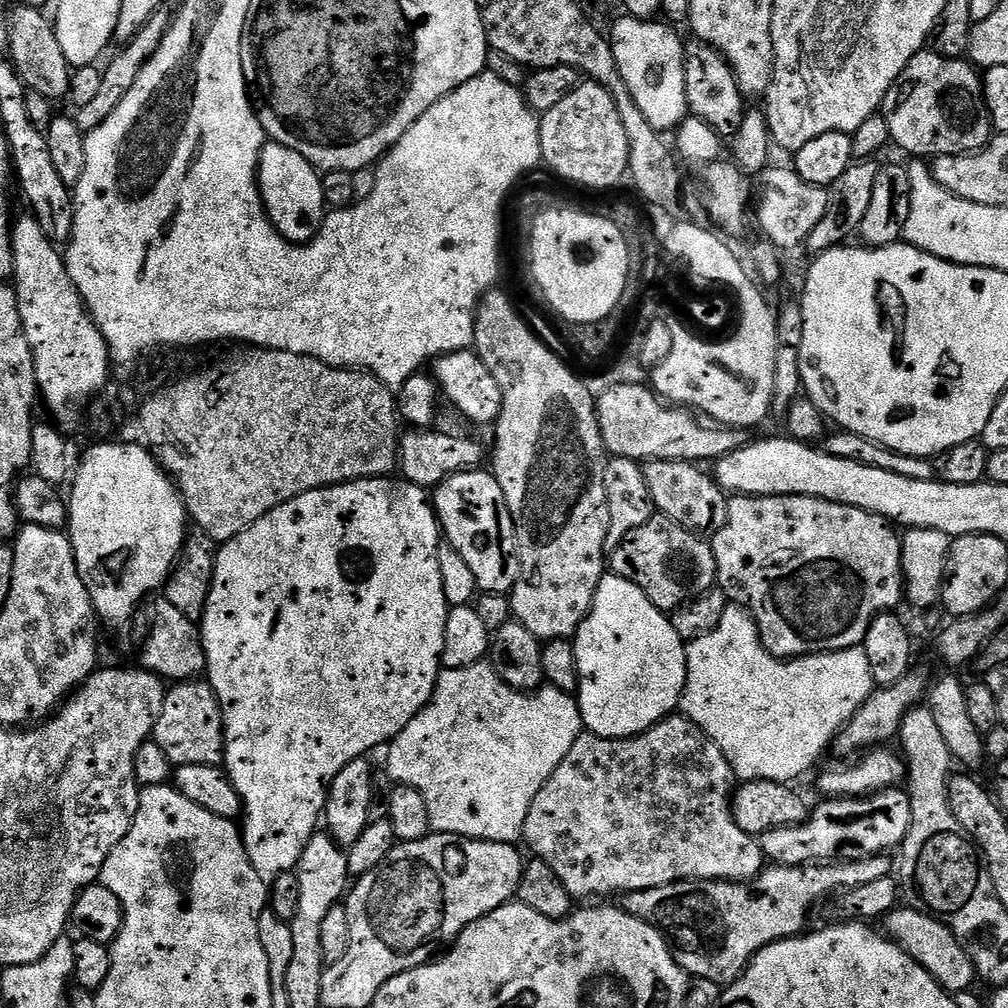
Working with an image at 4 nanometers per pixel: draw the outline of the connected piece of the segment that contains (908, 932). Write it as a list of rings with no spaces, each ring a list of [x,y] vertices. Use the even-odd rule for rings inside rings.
[[[897,906],[883,917],[883,924],[883,931],[901,948],[906,949],[941,984],[945,992],[966,992],[973,987],[972,983],[977,983],[978,977],[971,955],[947,924],[937,920],[935,916],[927,916],[925,912],[907,906]]]

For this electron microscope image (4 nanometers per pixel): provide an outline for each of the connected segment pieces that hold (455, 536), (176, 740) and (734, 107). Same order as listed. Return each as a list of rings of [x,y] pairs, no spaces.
[[[469,470],[448,476],[434,489],[434,507],[436,519],[439,520],[447,543],[451,544],[462,558],[466,558],[466,566],[474,570],[476,587],[481,593],[511,593],[520,577],[520,555],[510,543],[515,541],[516,527],[510,518],[510,510],[506,506],[506,498],[502,494],[502,486],[498,486],[495,476],[488,470]]]
[[[199,679],[187,682],[176,682],[168,688],[168,697],[162,706],[162,714],[156,723],[154,739],[162,750],[166,750],[166,758],[174,766],[181,764],[224,764],[224,713],[220,710],[220,699],[207,682]]]
[[[695,38],[689,39],[684,46],[684,73],[686,74],[686,102],[688,111],[695,119],[706,122],[725,134],[738,130],[742,126],[742,118],[746,111],[746,97],[740,93],[738,82],[732,73],[728,60],[714,46]]]

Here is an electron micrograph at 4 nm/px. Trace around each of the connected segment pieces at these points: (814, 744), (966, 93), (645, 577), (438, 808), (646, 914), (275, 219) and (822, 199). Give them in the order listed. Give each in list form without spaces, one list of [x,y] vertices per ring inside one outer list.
[[[729,606],[722,614],[722,622],[710,634],[691,641],[686,651],[688,677],[680,708],[722,750],[726,762],[730,762],[733,777],[740,782],[769,780],[786,785],[796,782],[792,780],[810,771],[819,762],[820,755],[833,747],[836,735],[874,691],[870,658],[866,658],[863,647],[780,660],[764,649],[756,619],[739,606]]]
[[[931,50],[922,51],[910,58],[906,70],[902,70],[894,86],[890,86],[882,105],[882,114],[886,118],[886,126],[890,126],[891,143],[897,144],[902,151],[909,152],[912,158],[935,158],[978,152],[985,148],[994,135],[981,73],[967,59],[951,60]]]
[[[654,514],[638,530],[630,530],[626,538],[618,546],[618,550],[610,553],[610,568],[613,573],[638,586],[650,598],[655,608],[659,608],[665,614],[671,614],[681,608],[688,601],[696,599],[703,592],[708,592],[717,587],[716,583],[716,559],[712,553],[712,545],[705,537],[686,530],[678,522],[674,522],[668,516]]]
[[[488,662],[465,668],[444,668],[436,679],[436,689],[430,702],[387,745],[386,771],[393,782],[410,786],[414,790],[418,790],[422,794],[422,798],[426,798],[426,806],[430,810],[432,832],[465,836],[471,840],[516,844],[524,835],[526,814],[530,810],[530,802],[534,802],[538,790],[542,790],[542,786],[546,786],[550,774],[554,774],[554,770],[558,770],[558,762],[562,762],[562,758],[566,758],[566,754],[570,754],[570,746],[574,746],[574,742],[584,731],[584,719],[580,713],[580,705],[577,697],[571,692],[563,692],[562,689],[551,686],[541,686],[531,694],[520,692],[517,688],[509,686]]]
[[[891,855],[867,856],[865,860],[845,860],[843,862],[825,862],[823,864],[802,864],[786,866],[777,864],[765,867],[753,880],[737,882],[734,880],[675,880],[672,884],[658,886],[650,890],[629,892],[623,897],[625,912],[637,916],[642,922],[654,926],[668,943],[672,956],[682,966],[682,970],[692,978],[710,978],[710,982],[727,986],[735,982],[748,964],[763,948],[779,940],[791,940],[801,935],[809,927],[808,915],[812,907],[823,896],[831,892],[843,893],[854,886],[866,886],[877,878],[892,876],[894,860]]]
[[[268,142],[264,145],[264,152],[260,156],[260,197],[264,200],[264,208],[272,224],[277,228],[291,244],[309,243],[320,232],[320,226],[326,219],[326,205],[322,194],[322,176],[310,161],[302,158],[294,150],[275,142]]]
[[[792,166],[788,168],[769,167],[759,173],[758,180],[760,180],[760,228],[765,232],[761,233],[768,243],[776,245],[777,249],[796,248],[799,244],[801,247],[810,238],[810,230],[814,230],[814,226],[818,226],[818,222],[822,222],[826,214],[829,189],[806,182]]]

